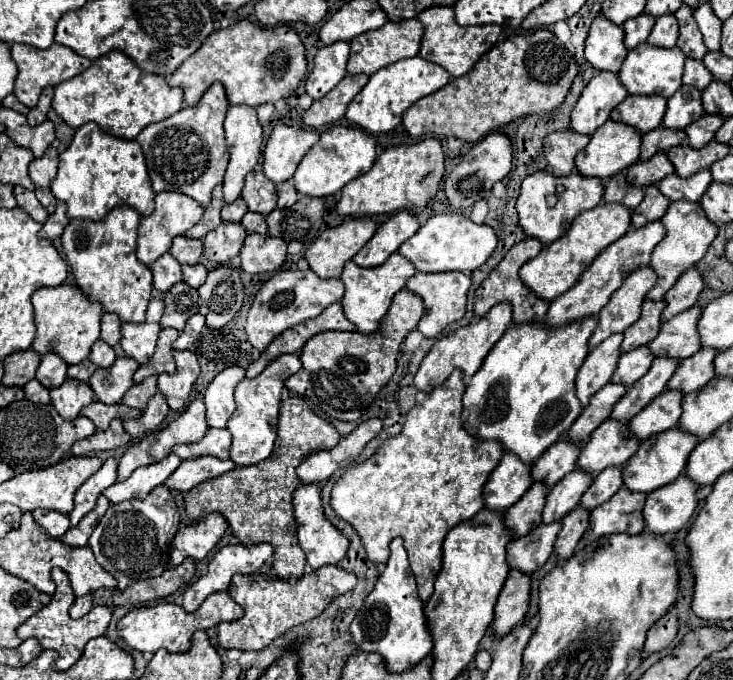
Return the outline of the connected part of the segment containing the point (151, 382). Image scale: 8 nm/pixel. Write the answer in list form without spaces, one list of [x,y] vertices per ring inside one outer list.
[[[147,377],[143,383],[137,383],[133,385],[125,397],[123,397],[123,403],[127,407],[133,407],[133,409],[145,409],[147,407],[147,401],[153,397],[153,393],[157,391],[157,377]]]

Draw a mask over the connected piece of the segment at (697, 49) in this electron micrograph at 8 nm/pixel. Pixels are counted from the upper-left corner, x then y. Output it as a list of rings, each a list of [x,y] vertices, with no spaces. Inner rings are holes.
[[[681,7],[675,13],[677,21],[679,21],[679,43],[677,47],[685,53],[685,57],[691,59],[703,59],[707,53],[707,47],[703,45],[703,35],[693,19],[693,9],[689,7]]]

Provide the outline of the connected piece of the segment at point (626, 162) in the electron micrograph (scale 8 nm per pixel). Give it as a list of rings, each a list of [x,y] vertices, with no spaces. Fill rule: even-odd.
[[[609,119],[591,135],[589,145],[577,153],[575,167],[585,177],[609,179],[639,161],[639,147],[641,135],[637,131]]]

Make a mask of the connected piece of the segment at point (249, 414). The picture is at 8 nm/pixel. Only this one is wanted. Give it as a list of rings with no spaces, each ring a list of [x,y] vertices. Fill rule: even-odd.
[[[283,355],[269,363],[269,367],[257,375],[255,379],[243,379],[235,389],[235,415],[227,423],[227,431],[233,435],[231,445],[231,461],[241,467],[257,465],[267,459],[273,451],[273,443],[277,439],[277,421],[279,421],[279,403],[281,403],[281,389],[285,379],[291,377],[301,369],[299,355]]]

